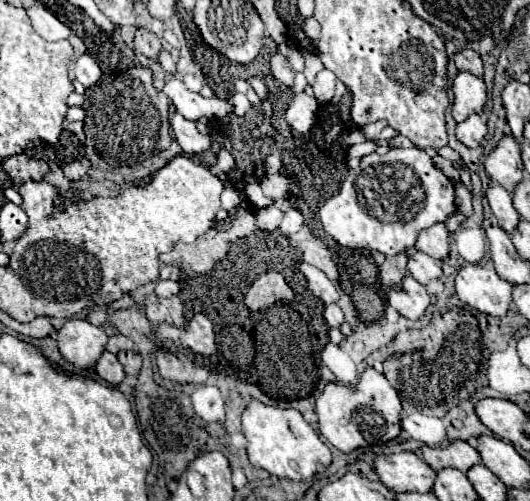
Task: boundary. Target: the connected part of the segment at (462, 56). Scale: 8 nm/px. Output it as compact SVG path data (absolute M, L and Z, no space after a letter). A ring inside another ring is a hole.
M464 47L458 53L454 53L452 59L454 59L458 69L466 69L466 71L474 73L476 77L482 77L482 59L480 59L480 55L474 49Z

